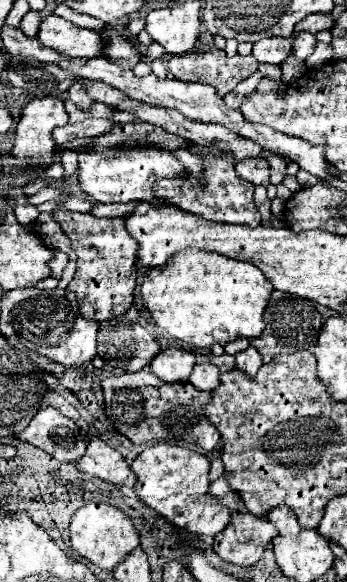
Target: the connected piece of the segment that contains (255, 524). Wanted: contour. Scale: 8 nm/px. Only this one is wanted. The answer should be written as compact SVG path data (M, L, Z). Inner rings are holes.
M226 476L218 478L216 482L212 482L210 488L208 488L208 494L214 496L214 498L218 498L220 504L230 510L230 516L232 516L232 518L230 518L230 524L214 538L214 546L212 546L214 552L216 552L224 562L230 562L230 564L236 564L236 566L254 566L254 564L262 558L266 546L272 542L272 538L276 536L278 530L276 530L268 520L264 522L264 518L252 516L252 514L248 512L248 508L246 508L244 502L240 500L240 496L230 490L230 486L228 486L228 482L226 482Z

